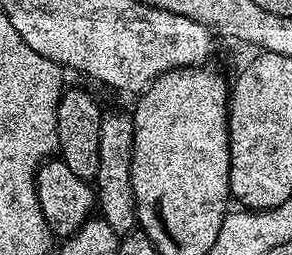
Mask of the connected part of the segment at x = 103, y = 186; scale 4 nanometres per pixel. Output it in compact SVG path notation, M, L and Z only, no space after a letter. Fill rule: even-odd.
M114 110L103 113L100 124L100 168L96 179L96 210L118 235L129 234L138 226L138 213L132 192L134 119L129 113Z

